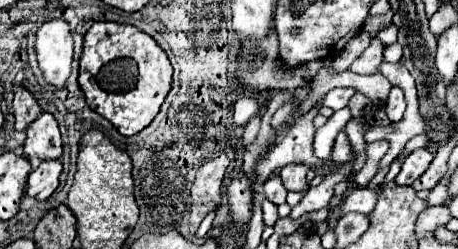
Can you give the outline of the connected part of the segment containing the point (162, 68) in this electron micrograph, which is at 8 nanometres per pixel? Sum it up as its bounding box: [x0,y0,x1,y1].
[78,23,172,135]

